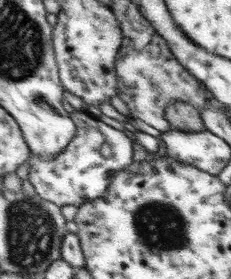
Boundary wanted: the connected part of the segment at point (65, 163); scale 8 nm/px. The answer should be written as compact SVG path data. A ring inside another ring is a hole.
M75 111L71 116L78 128L78 135L65 151L50 161L36 153L29 160L28 177L36 193L61 207L64 205L81 207L89 201L107 195L114 174L124 172L134 163L133 141L123 131L99 119L94 119L87 111Z

